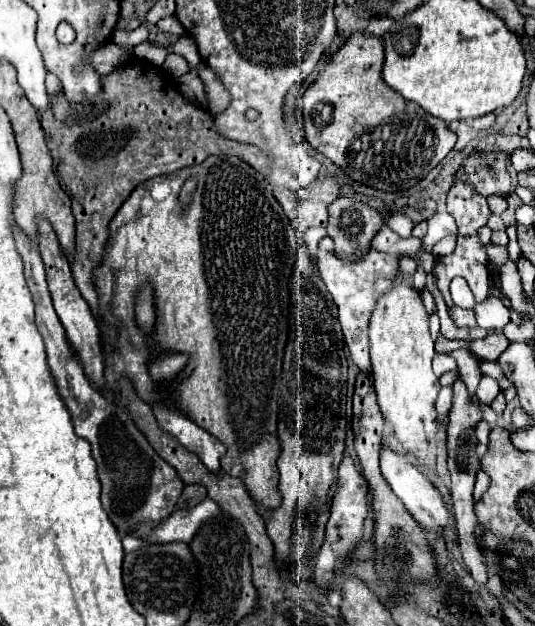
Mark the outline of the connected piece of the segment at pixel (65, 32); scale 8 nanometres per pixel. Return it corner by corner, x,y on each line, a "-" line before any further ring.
62,22
62,24
58,26
56,36
58,36
58,40
60,40
62,44
70,44
70,42
74,42
74,38
76,38
74,30
72,30
72,28
70,28
66,22

